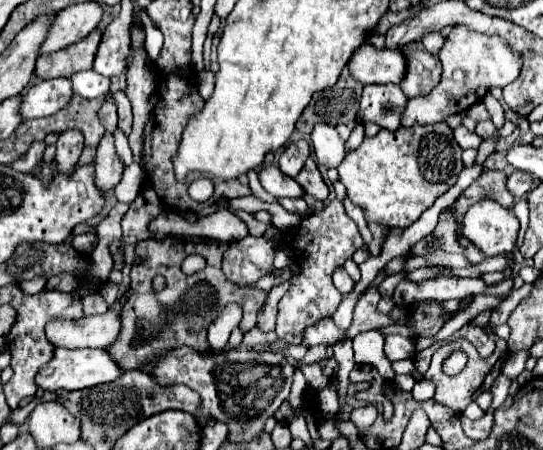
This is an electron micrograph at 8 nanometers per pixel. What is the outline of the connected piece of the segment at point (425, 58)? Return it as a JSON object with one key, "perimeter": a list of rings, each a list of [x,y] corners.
{"perimeter":[[[421,42],[399,48],[407,54],[407,74],[399,84],[407,96],[425,96],[429,94],[441,78],[441,62],[437,56],[429,54]]]}

